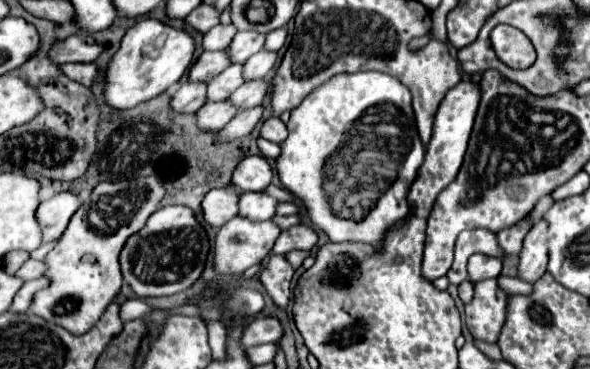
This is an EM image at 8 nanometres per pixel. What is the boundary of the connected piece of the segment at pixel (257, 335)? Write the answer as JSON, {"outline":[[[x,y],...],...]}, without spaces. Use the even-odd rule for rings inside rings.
{"outline":[[[258,316],[246,324],[242,344],[246,344],[246,348],[250,348],[250,346],[266,344],[266,342],[280,342],[282,334],[284,334],[284,330],[282,330],[282,324],[278,318]]]}

